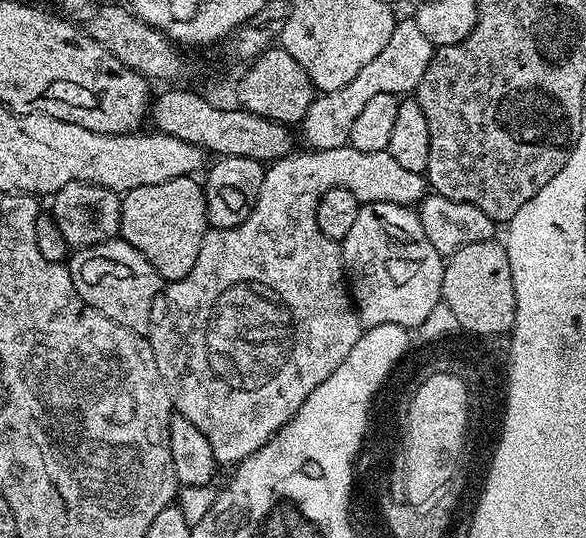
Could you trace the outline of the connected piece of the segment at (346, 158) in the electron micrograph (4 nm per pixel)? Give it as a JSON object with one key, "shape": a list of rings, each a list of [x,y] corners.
{"shape":[[[350,146],[335,149],[304,150],[296,151],[289,156],[283,156],[274,161],[264,171],[261,182],[261,194],[245,222],[241,226],[232,228],[211,228],[205,234],[201,242],[201,250],[197,254],[197,262],[193,262],[193,270],[185,274],[185,278],[172,280],[166,285],[165,300],[167,296],[167,309],[163,312],[163,317],[158,317],[157,323],[150,329],[149,339],[153,358],[157,358],[157,370],[161,370],[161,378],[167,383],[167,393],[171,399],[172,409],[178,415],[189,418],[205,438],[209,438],[209,446],[213,446],[213,454],[220,465],[228,464],[234,466],[240,464],[249,454],[253,454],[277,430],[281,430],[301,410],[309,394],[315,392],[317,386],[323,384],[325,378],[331,376],[341,362],[357,346],[357,338],[361,331],[359,315],[355,313],[355,305],[351,299],[347,277],[343,270],[343,250],[340,241],[330,240],[317,226],[317,206],[321,198],[329,190],[334,188],[344,188],[349,190],[361,202],[374,202],[386,200],[388,204],[401,204],[404,206],[415,206],[423,200],[429,185],[424,173],[404,170],[390,152],[362,152]]]}

